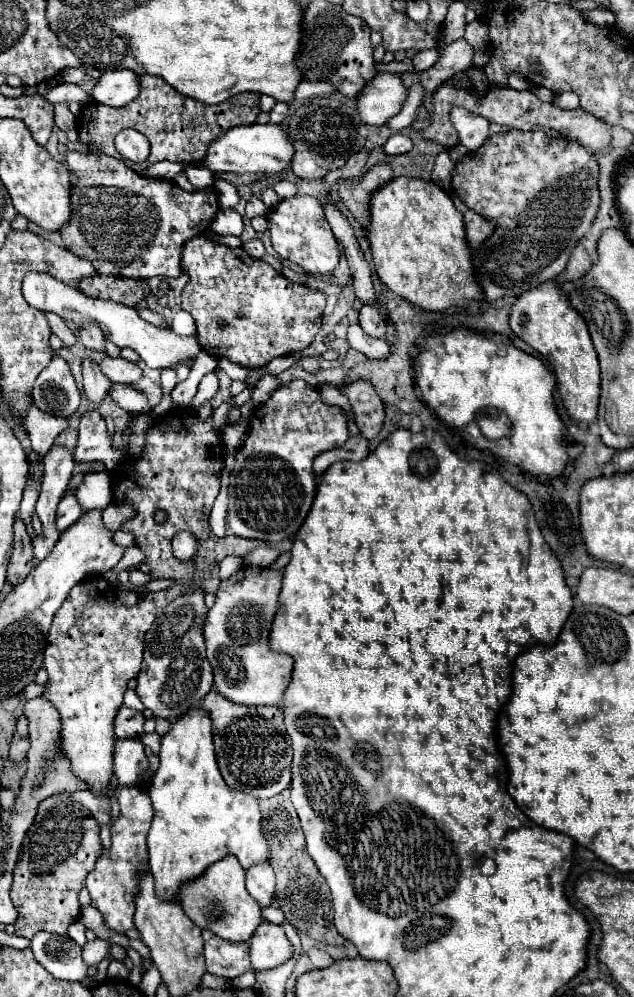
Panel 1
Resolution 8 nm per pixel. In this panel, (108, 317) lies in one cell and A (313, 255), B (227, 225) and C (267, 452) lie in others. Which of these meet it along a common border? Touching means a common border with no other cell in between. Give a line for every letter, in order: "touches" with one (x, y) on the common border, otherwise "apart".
A: apart
B: apart
C: apart

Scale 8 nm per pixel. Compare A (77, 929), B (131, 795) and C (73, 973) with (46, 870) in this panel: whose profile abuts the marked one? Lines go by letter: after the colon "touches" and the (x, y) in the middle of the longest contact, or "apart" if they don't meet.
A: touches (70, 924)
B: touches (93, 869)
C: touches (48, 932)

